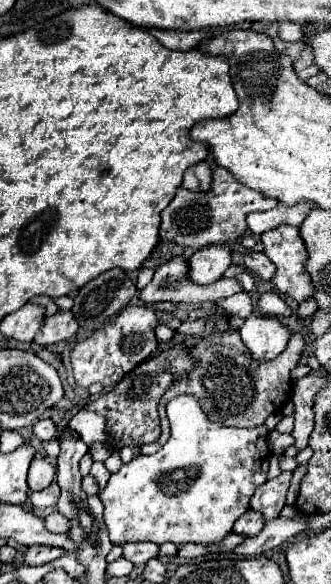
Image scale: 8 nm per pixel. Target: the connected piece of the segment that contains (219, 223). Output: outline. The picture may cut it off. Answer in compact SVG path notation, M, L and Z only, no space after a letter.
M217 166L213 170L213 180L209 192L189 192L183 186L177 188L175 198L169 206L161 212L161 226L159 236L165 242L175 242L185 248L205 248L215 244L229 244L235 242L247 230L247 214L249 212L265 212L275 208L279 202L255 192L235 180L227 170Z

